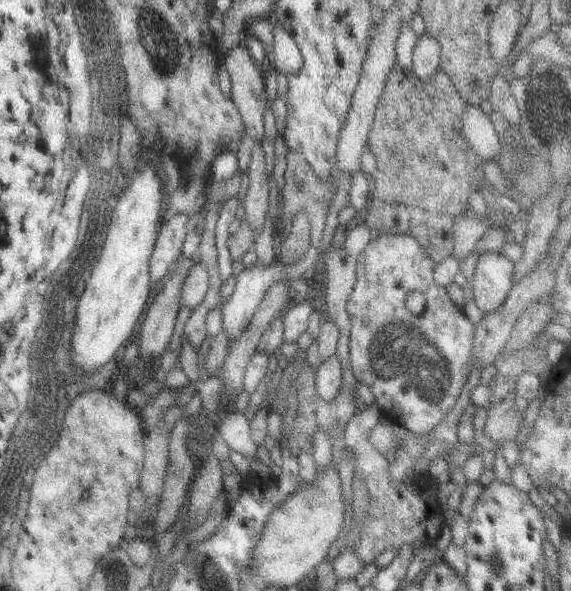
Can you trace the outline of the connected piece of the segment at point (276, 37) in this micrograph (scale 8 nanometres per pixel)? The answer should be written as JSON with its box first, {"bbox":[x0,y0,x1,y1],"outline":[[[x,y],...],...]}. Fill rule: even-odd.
{"bbox":[265,23,301,76],"outline":[[[273,23],[271,51],[266,58],[265,66],[273,69],[277,75],[288,76],[297,73],[301,65],[301,54],[295,40],[277,23]]]}

